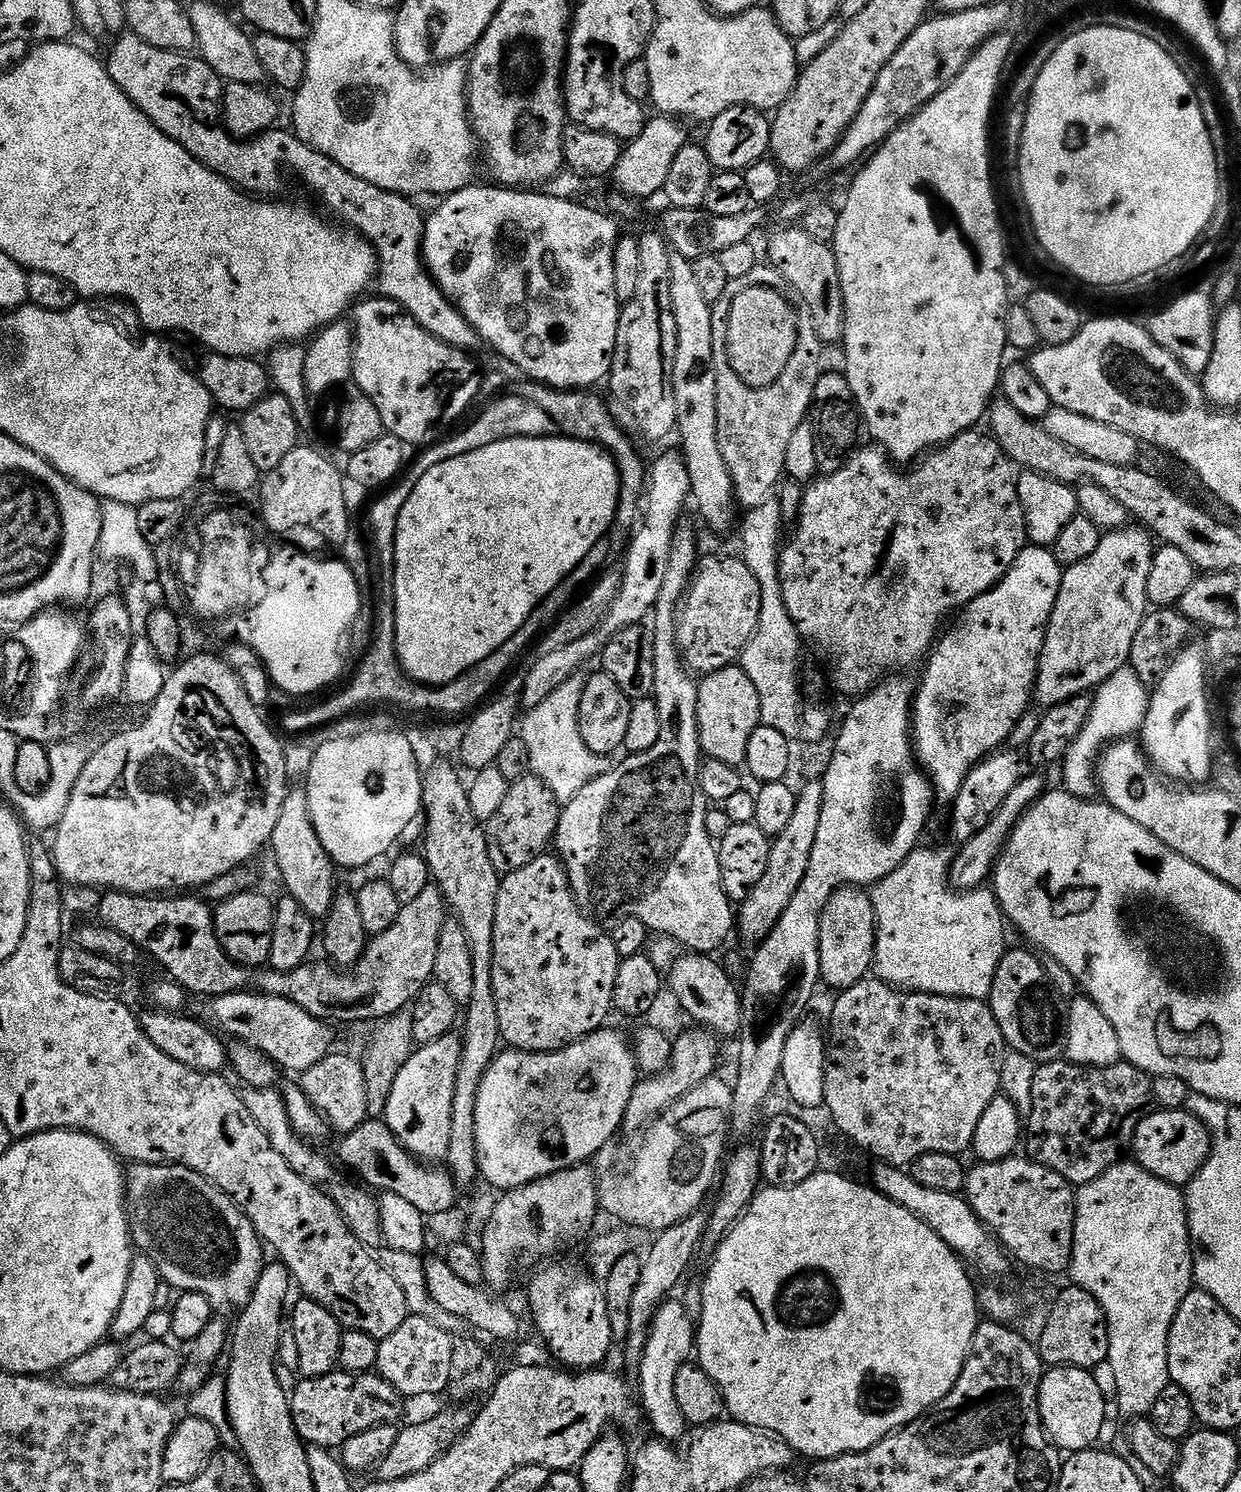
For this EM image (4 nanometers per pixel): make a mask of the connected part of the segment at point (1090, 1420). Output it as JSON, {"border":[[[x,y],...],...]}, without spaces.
{"border":[[[1056,1366],[1044,1373],[1044,1381],[1040,1383],[1040,1416],[1049,1440],[1061,1453],[1095,1449],[1108,1424],[1108,1404],[1099,1382],[1092,1376],[1095,1375],[1089,1369],[1067,1366]]]}

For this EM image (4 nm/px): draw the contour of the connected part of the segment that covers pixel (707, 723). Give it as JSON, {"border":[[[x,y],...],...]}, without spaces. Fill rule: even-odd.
{"border":[[[732,670],[721,671],[719,676],[707,679],[710,681],[703,683],[699,689],[700,746],[708,760],[716,760],[722,765],[740,766],[747,761],[752,735],[762,724],[760,700],[743,670],[728,671]],[[731,708],[736,708],[736,716],[740,721],[732,720],[729,724],[724,724],[724,715]]]}

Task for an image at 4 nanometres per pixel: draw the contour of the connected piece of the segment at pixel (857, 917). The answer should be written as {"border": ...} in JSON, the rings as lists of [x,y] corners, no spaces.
{"border":[[[844,887],[832,893],[820,917],[818,951],[821,979],[834,991],[847,991],[867,977],[876,957],[876,918],[865,891]]]}

